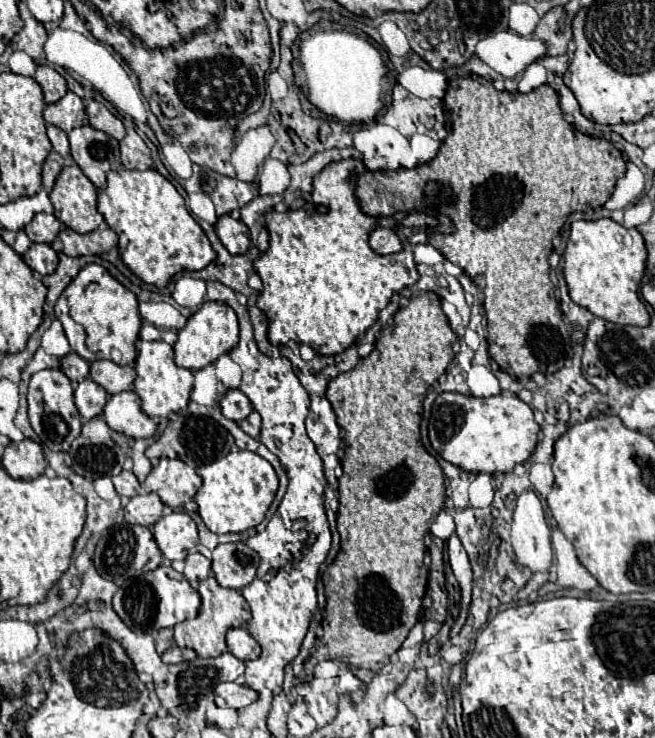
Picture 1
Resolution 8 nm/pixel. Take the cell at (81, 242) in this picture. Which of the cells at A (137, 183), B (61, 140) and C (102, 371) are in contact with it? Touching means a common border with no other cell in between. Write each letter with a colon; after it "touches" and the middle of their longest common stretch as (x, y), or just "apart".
A: touches (114, 233)
B: apart
C: apart

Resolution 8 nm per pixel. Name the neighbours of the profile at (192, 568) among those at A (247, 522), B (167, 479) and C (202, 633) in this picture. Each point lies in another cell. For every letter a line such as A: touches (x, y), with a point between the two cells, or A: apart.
A: apart
B: apart
C: touches (203, 579)

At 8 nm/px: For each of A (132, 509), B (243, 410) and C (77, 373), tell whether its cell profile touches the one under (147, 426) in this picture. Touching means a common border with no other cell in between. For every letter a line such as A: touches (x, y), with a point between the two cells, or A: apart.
A: apart
B: apart
C: apart

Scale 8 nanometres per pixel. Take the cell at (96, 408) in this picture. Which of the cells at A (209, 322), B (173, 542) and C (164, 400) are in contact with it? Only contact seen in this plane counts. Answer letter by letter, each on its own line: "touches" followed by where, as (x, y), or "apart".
A: apart
B: apart
C: apart

